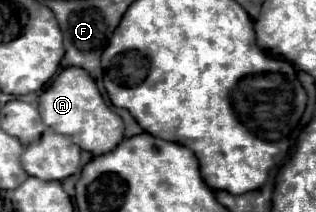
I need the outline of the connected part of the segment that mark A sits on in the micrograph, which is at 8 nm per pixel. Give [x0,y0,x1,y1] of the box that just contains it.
[39,68,123,156]

